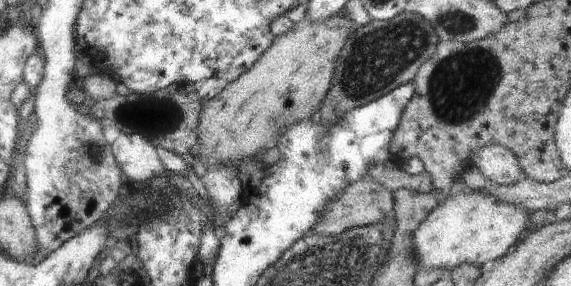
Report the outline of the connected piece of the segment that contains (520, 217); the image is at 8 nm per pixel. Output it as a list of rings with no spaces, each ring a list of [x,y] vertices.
[[[468,190],[450,196],[435,207],[426,219],[412,232],[412,256],[420,262],[418,266],[448,270],[459,264],[481,266],[504,256],[527,229],[530,212],[506,204],[484,190]]]

